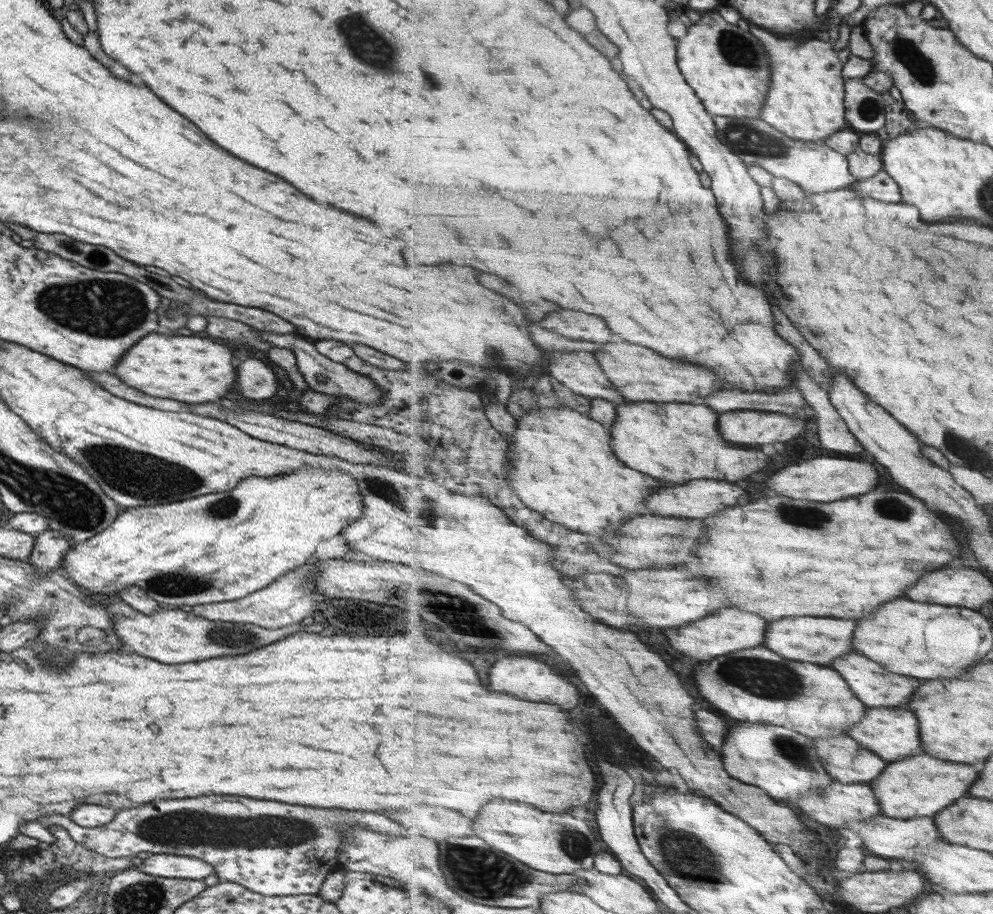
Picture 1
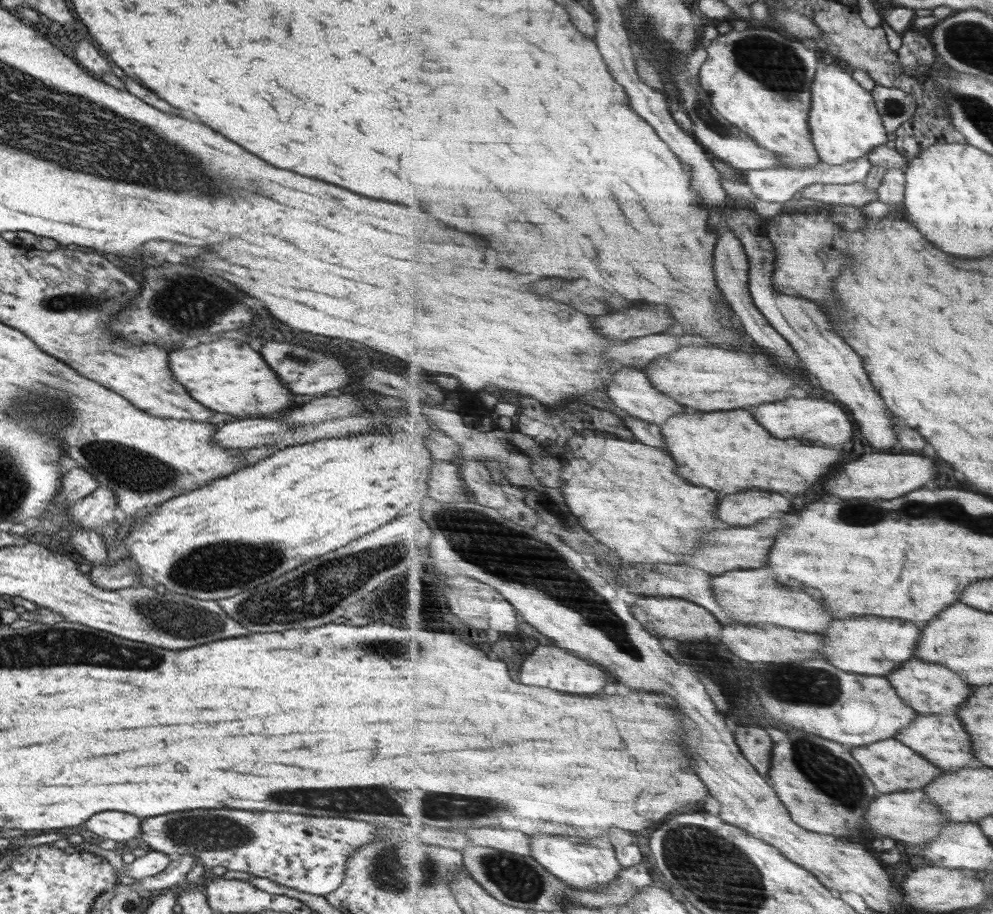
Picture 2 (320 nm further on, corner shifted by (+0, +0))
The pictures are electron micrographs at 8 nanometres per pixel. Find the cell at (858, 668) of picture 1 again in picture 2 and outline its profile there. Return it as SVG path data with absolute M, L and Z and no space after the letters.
M913 660L905 662L901 670L895 670L887 677L897 690L897 694L904 698L904 701L918 710L919 714L941 714L941 712L957 712L973 694L973 686L965 682L957 672L953 672L947 666L939 666L933 662Z

